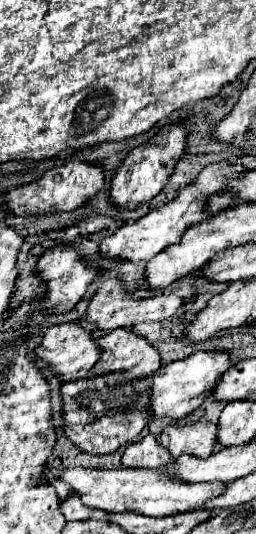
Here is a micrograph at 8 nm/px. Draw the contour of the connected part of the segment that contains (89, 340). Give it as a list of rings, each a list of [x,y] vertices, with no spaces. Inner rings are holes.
[[[75,321],[75,323],[63,323],[63,325],[49,327],[43,337],[43,343],[35,349],[35,353],[39,357],[43,357],[47,361],[47,365],[53,369],[53,373],[61,379],[61,383],[65,383],[71,379],[85,377],[103,351],[99,347],[99,339],[93,337],[91,331],[85,331],[79,321]]]

